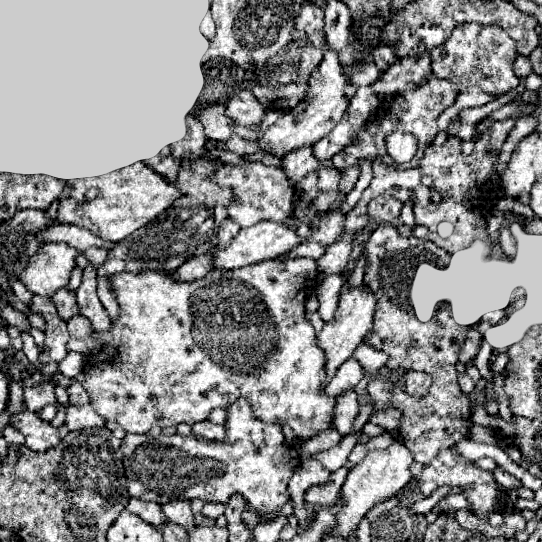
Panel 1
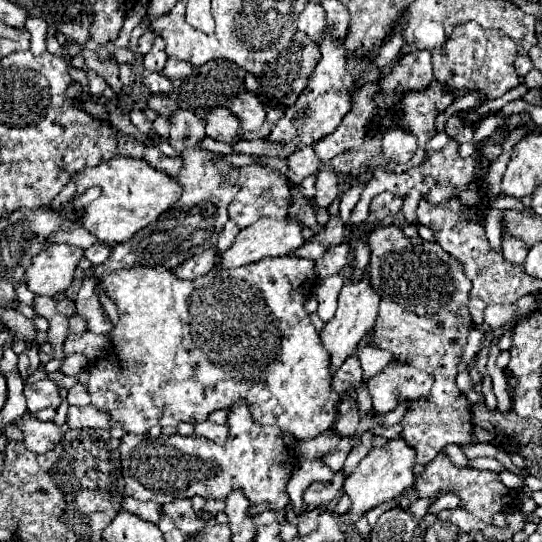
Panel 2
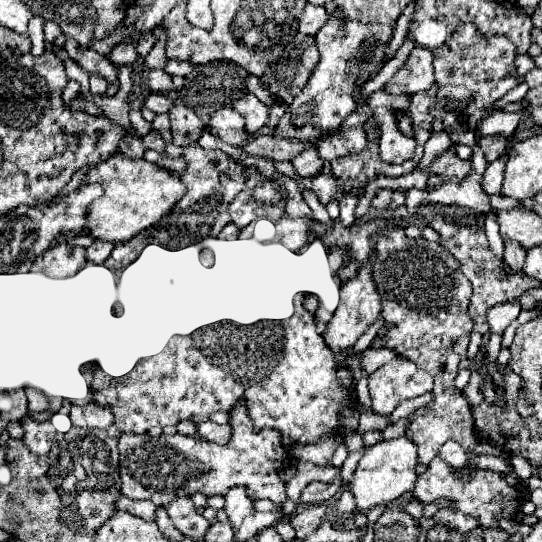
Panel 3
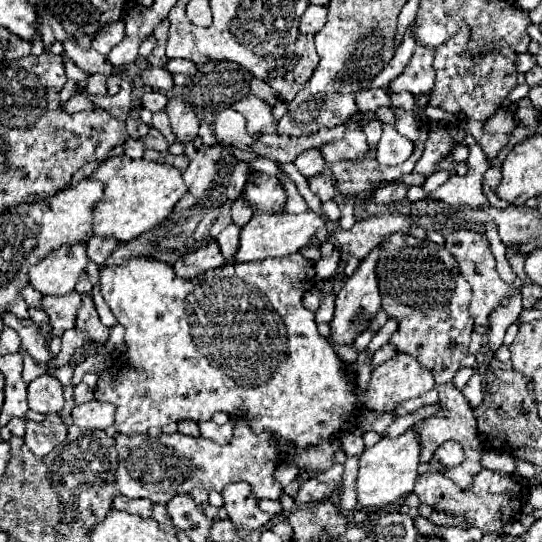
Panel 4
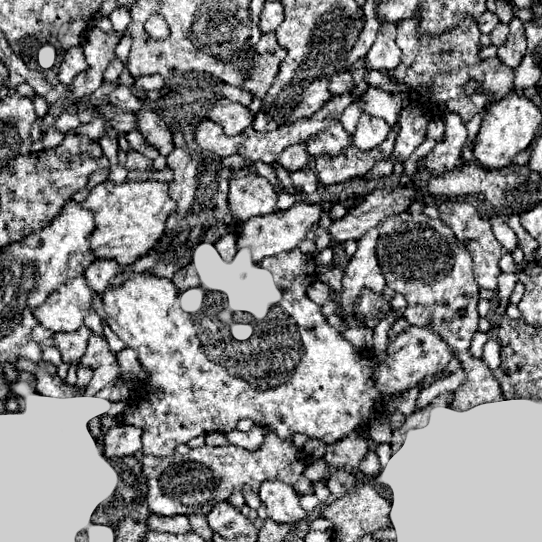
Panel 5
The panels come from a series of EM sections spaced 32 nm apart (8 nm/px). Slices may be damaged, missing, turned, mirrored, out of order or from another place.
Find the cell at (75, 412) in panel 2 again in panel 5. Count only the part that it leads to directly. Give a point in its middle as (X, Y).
(121, 441)

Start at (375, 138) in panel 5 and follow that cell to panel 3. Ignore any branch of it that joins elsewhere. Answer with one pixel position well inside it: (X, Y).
(395, 149)

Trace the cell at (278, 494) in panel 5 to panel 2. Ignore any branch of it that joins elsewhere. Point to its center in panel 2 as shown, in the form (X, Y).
(237, 507)

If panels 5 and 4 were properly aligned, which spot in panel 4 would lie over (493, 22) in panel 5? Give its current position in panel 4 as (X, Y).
(531, 62)

